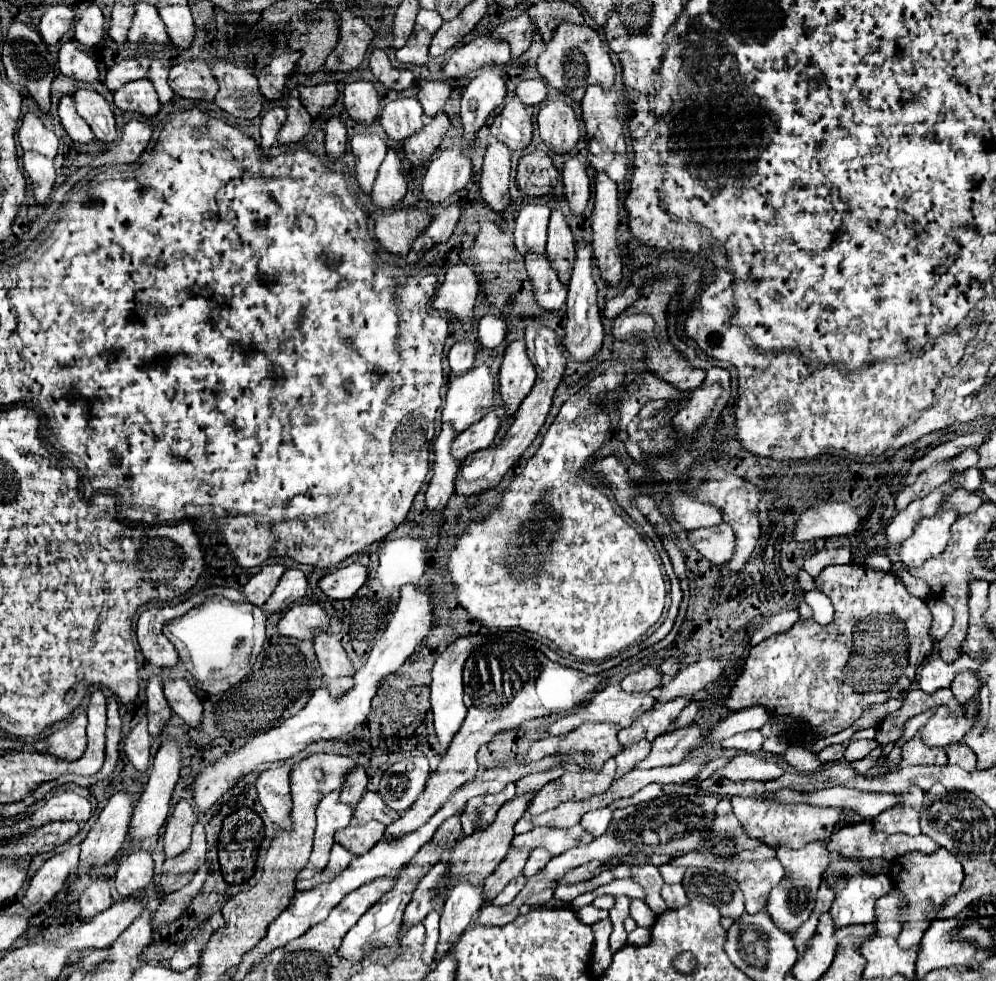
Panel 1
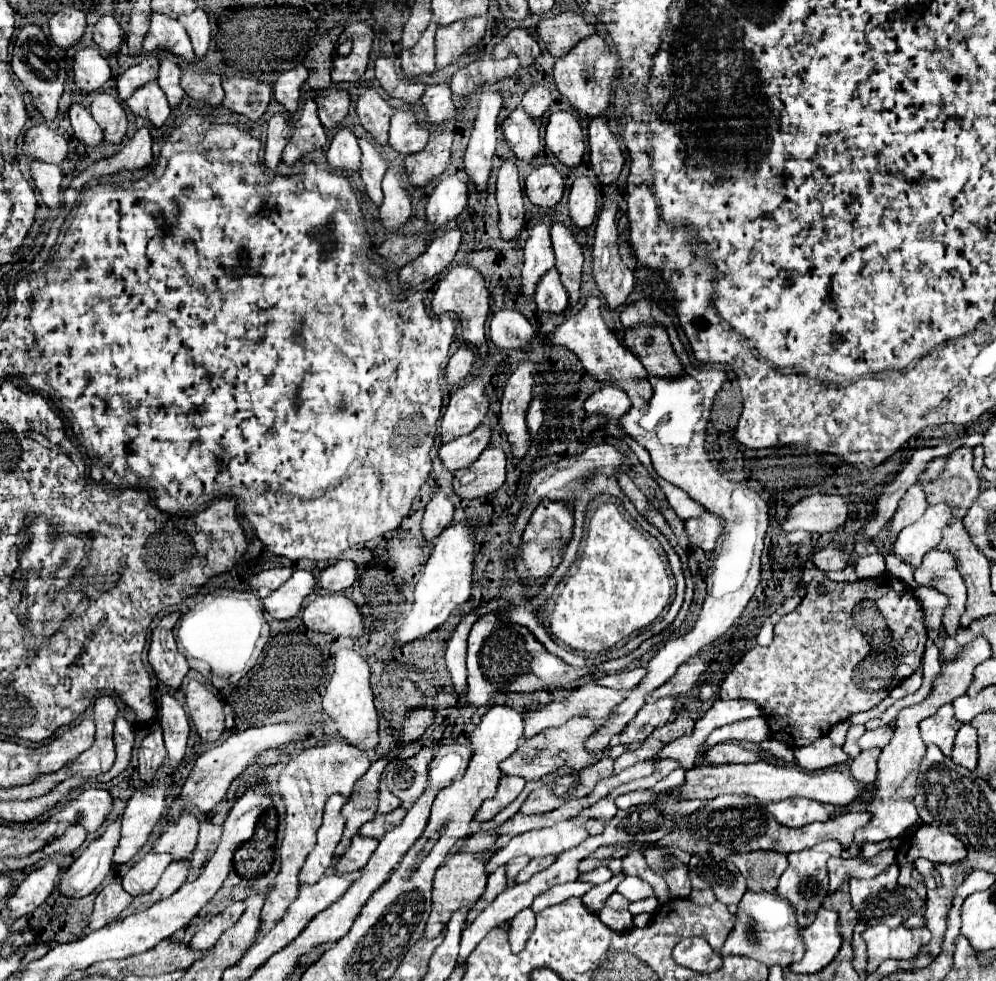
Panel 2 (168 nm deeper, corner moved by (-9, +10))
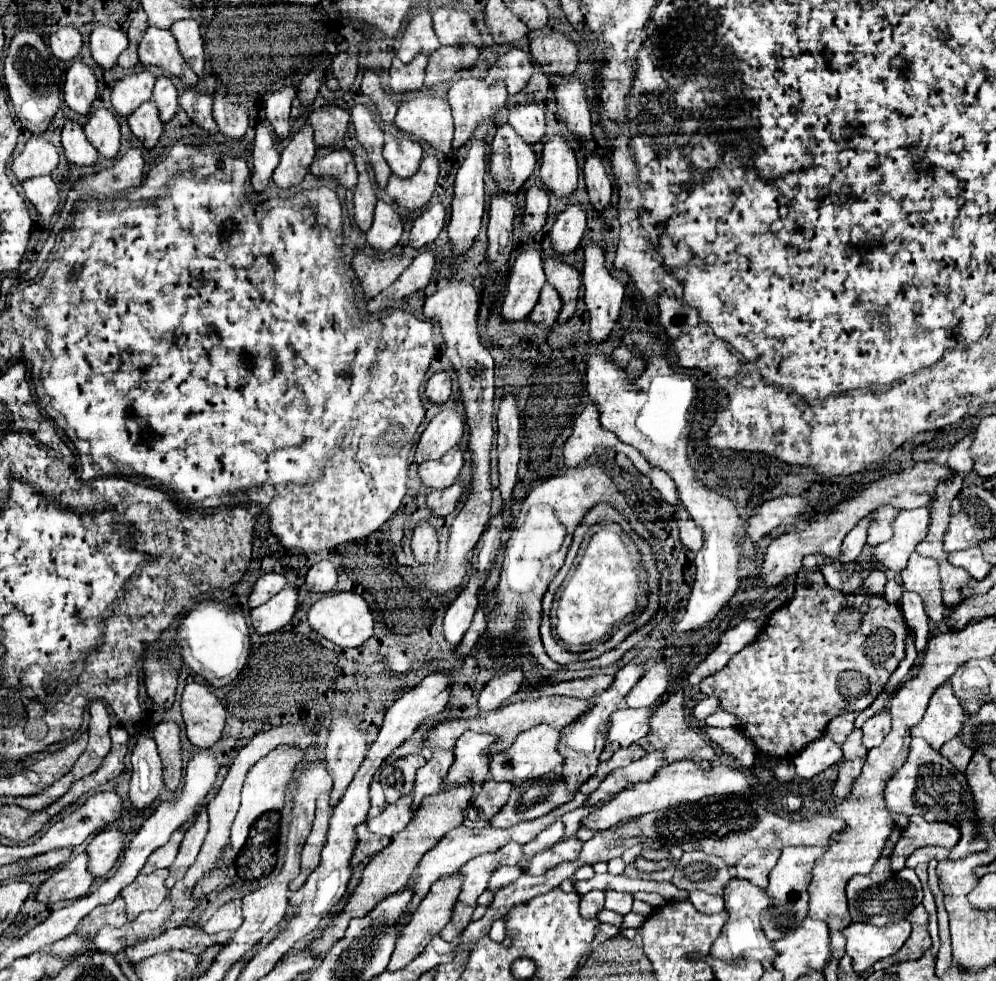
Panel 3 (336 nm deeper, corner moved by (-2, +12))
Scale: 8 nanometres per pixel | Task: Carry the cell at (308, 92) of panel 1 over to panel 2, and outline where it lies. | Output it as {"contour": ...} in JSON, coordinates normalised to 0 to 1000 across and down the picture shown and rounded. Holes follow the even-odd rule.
{"contour":[[[335,92],[331,96],[319,98],[317,106],[319,106],[319,118],[321,118],[323,128],[331,133],[347,120],[349,110],[351,110],[351,100],[349,100],[349,94]]]}

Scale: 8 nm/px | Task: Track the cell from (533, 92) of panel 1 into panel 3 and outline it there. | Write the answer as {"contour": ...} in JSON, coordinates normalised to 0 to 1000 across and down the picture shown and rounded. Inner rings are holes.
{"contour":[[[519,106],[513,110],[511,126],[521,135],[521,139],[531,145],[543,145],[547,141],[547,116],[541,106]]]}

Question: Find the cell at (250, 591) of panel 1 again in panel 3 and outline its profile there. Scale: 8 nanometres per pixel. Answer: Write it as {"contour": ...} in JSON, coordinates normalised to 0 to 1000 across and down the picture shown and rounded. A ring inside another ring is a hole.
{"contour":[[[268,583],[268,585],[262,585],[260,591],[256,593],[254,597],[254,603],[250,608],[250,618],[256,620],[256,618],[262,618],[264,614],[268,614],[272,608],[276,608],[278,603],[282,603],[286,599],[288,591],[284,585],[278,585],[278,583]]]}

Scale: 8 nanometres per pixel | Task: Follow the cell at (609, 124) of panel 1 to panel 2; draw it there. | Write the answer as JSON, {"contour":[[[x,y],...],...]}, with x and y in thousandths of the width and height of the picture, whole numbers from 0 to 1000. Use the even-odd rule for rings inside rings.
{"contour":[[[604,118],[592,122],[590,128],[592,135],[592,169],[596,171],[598,181],[612,190],[622,179],[622,173],[627,169],[627,157],[618,143],[618,139],[612,135],[608,122]]]}

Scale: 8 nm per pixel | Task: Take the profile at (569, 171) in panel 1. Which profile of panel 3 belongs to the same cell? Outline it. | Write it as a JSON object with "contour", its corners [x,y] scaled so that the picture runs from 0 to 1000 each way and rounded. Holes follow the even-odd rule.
{"contour":[[[573,208],[569,210],[557,224],[555,234],[553,234],[553,247],[555,253],[563,259],[575,257],[579,249],[583,247],[583,241],[589,230],[589,220],[583,208]]]}

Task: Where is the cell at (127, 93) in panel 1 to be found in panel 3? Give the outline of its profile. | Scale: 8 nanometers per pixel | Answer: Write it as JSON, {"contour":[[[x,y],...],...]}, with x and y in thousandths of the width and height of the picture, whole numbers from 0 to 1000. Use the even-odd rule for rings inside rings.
{"contour":[[[154,100],[144,104],[130,120],[128,126],[132,128],[134,137],[146,147],[146,151],[154,151],[164,135],[164,124],[160,122],[160,112],[156,110]]]}

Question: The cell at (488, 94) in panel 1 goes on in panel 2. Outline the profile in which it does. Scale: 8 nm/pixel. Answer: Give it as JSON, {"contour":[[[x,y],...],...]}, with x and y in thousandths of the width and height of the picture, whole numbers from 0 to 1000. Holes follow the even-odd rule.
{"contour":[[[484,94],[482,106],[472,139],[472,147],[466,157],[466,173],[476,186],[480,196],[490,194],[490,183],[494,175],[494,161],[500,143],[500,114],[504,110],[504,96]]]}

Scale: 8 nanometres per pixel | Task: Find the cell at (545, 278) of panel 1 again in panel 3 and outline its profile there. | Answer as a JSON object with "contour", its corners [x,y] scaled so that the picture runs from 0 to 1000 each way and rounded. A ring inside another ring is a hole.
{"contour":[[[547,290],[541,302],[541,308],[537,310],[535,318],[531,320],[531,326],[545,330],[545,332],[553,332],[559,326],[559,320],[563,316],[563,304],[559,300],[559,296],[553,290]]]}

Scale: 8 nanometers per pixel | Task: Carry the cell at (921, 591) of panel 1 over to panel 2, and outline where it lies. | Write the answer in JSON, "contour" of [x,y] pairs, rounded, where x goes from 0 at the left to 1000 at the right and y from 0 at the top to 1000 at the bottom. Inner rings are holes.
{"contour":[[[892,565],[892,567],[890,567],[890,581],[892,581],[898,589],[906,591],[912,599],[916,599],[916,601],[922,599],[922,595],[920,595],[918,589],[916,589],[918,579],[916,579],[914,575],[910,575],[910,573],[904,573],[902,567],[898,567],[898,565]]]}

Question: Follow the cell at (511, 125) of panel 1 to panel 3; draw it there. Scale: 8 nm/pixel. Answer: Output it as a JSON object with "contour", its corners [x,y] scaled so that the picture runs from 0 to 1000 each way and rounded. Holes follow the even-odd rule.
{"contour":[[[511,126],[499,130],[499,137],[493,145],[493,163],[491,171],[495,183],[501,186],[505,196],[519,196],[525,186],[533,179],[539,159],[535,149],[523,143],[523,139]]]}

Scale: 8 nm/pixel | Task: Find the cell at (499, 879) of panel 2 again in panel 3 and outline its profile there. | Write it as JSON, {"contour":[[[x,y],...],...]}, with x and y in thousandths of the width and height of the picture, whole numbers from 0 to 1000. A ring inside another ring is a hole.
{"contour":[[[457,922],[455,936],[453,936],[453,938],[451,938],[451,942],[443,948],[443,956],[445,956],[445,958],[449,958],[449,960],[453,960],[455,956],[459,956],[459,954],[469,946],[469,942],[473,940],[475,928],[477,928],[477,924]]]}

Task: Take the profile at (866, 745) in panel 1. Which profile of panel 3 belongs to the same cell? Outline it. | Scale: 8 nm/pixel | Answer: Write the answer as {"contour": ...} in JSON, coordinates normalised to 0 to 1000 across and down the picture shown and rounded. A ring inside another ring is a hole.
{"contour":[[[885,726],[877,732],[872,732],[868,738],[866,738],[866,760],[870,765],[883,760],[887,756],[887,752],[891,750],[891,746],[895,744],[895,730],[893,726]]]}

